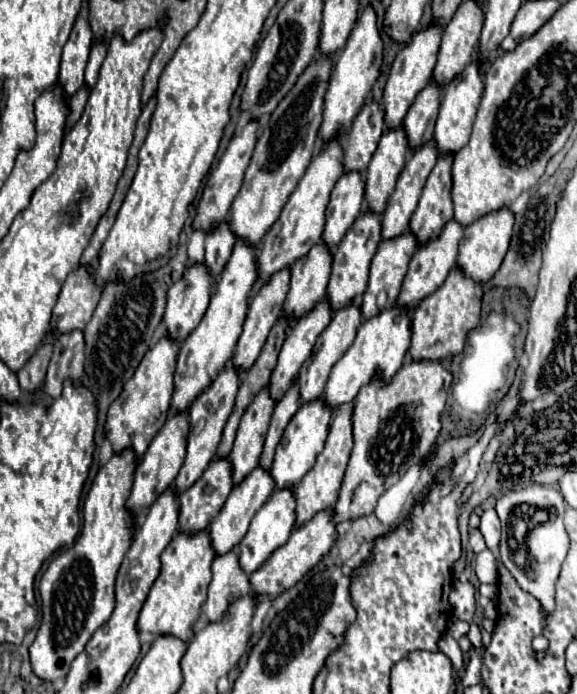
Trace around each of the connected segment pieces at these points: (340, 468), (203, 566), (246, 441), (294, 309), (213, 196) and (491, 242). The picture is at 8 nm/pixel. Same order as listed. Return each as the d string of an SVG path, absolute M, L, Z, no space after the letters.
M354 402L340 404L334 410L324 450L318 454L312 470L308 470L308 474L304 474L304 478L296 484L296 526L310 520L316 512L336 504L340 482L344 478L344 470L346 470L348 458L350 458L350 452L354 446L354 442L352 442L352 410L354 410Z
M210 528L204 530L204 534L196 534L196 538L184 538L184 534L176 534L162 552L162 570L140 610L138 630L150 632L154 636L174 634L182 640L188 640L192 636L200 606L206 598L206 590L212 582L214 556L216 554L212 550Z
M264 386L264 390L256 394L252 404L244 412L238 428L238 436L234 440L234 448L230 452L230 460L234 466L232 468L234 484L238 484L248 472L252 472L258 466L274 406L276 402L272 402L272 396L268 394L268 386Z
M322 240L312 246L312 250L304 258L298 258L292 264L292 282L282 314L292 314L294 318L300 318L310 312L326 296L330 270L332 252Z
M246 122L240 128L240 132L230 140L230 144L228 144L224 156L220 158L218 166L208 176L208 182L204 186L204 192L202 192L202 198L200 198L200 204L198 204L198 216L194 218L194 228L204 228L206 230L206 228L212 228L218 222L228 218L232 198L236 198L236 194L240 192L244 170L246 170L246 166L252 158L252 150L254 150L256 142L258 142L258 122Z
M500 208L494 212L488 212L480 216L476 222L472 222L464 230L464 238L460 242L460 254L458 254L458 264L464 270L466 276L478 280L490 280L494 272L500 268L508 246L512 238L512 228L514 228L514 212L510 208Z

